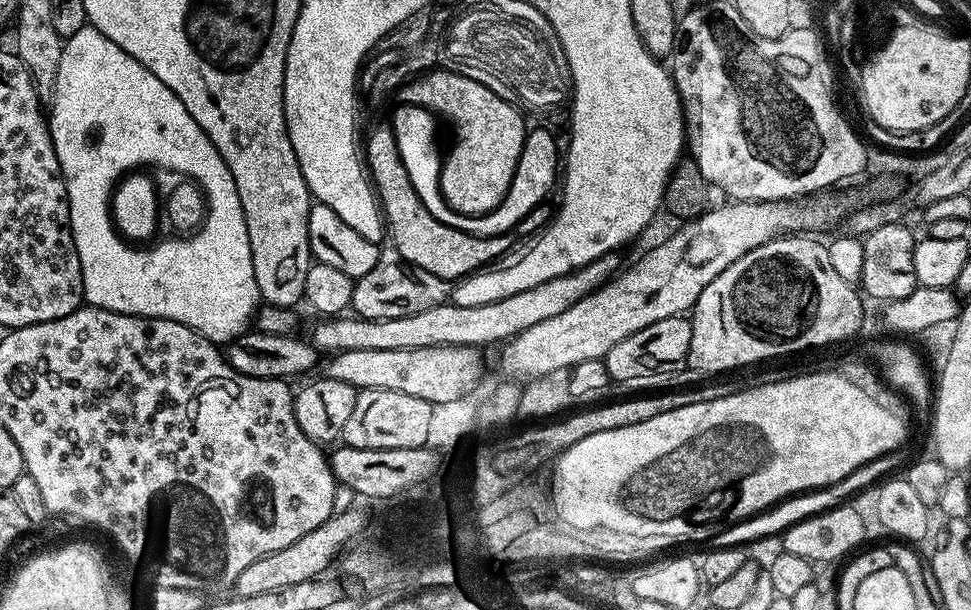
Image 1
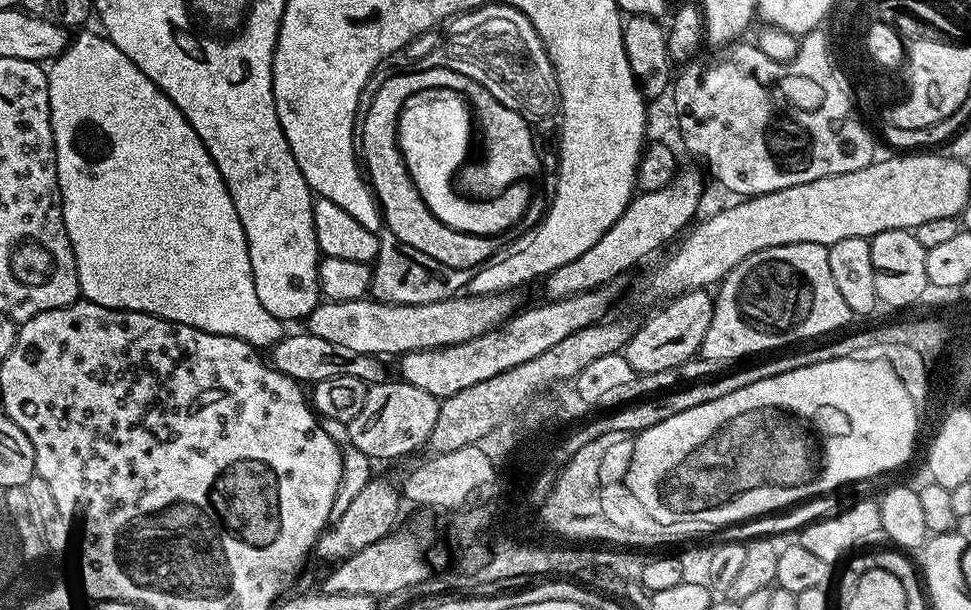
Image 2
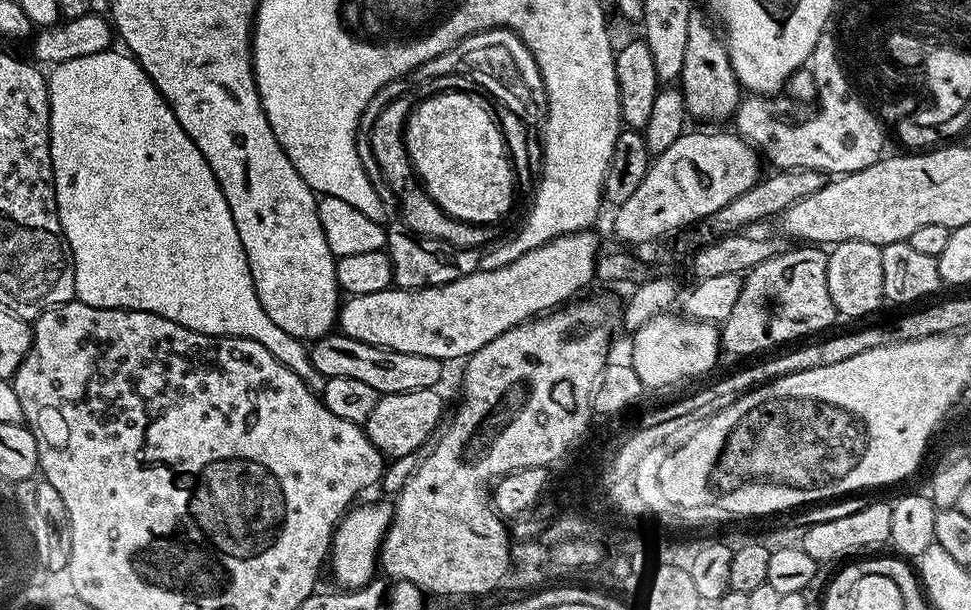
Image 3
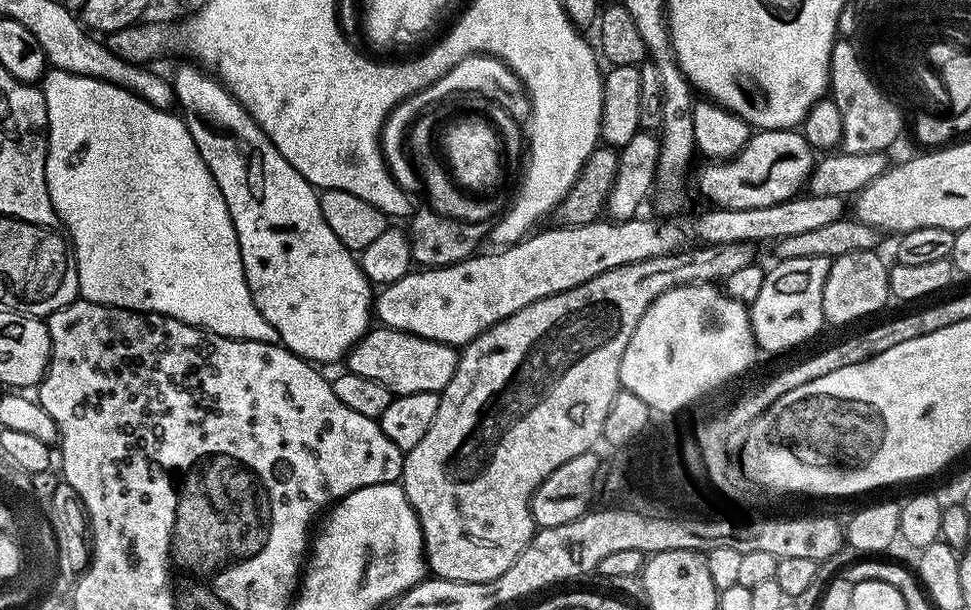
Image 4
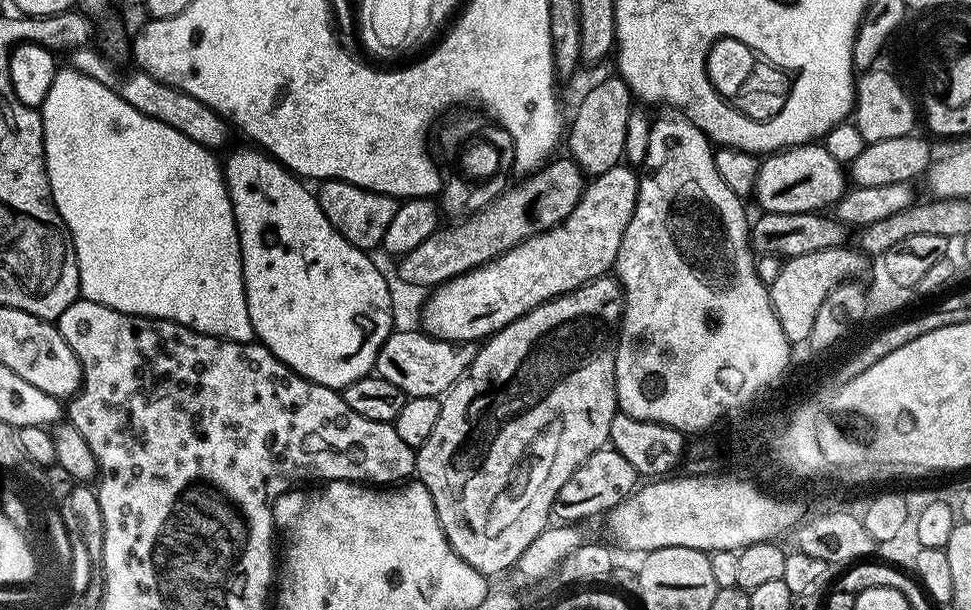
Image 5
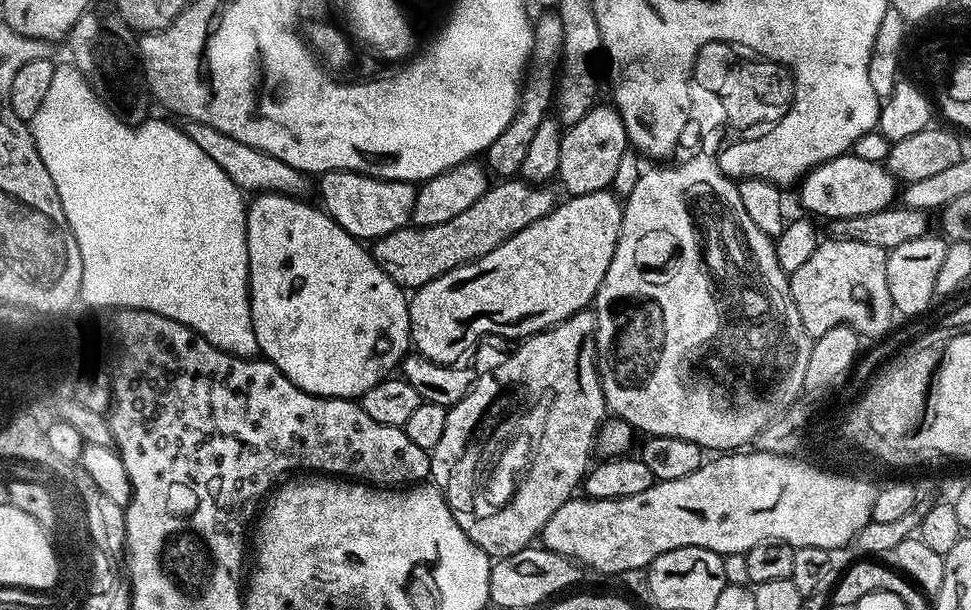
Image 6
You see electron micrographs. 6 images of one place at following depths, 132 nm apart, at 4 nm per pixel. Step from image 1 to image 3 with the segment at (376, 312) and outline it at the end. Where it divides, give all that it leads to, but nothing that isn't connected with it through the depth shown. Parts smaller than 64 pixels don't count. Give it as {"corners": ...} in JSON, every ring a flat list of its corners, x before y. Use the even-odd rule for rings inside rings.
{"corners":[[403,222,389,223,386,231,388,243,386,251,392,263,392,282,397,288,418,290,430,286,442,286,446,282,458,282,458,278,466,278,466,274,480,271,481,253,474,248,454,248,451,244,429,242,418,238]]}

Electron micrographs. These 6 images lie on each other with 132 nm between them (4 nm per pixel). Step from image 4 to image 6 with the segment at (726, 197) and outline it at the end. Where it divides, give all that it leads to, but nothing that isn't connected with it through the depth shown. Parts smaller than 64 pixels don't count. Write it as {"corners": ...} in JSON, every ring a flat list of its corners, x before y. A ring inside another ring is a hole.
{"corners":[[851,154,823,160,817,168,810,168,803,180,799,181,799,188,801,206,813,212,808,213,813,217,824,216,825,221,854,218,857,214,874,214,874,210,893,207,898,196,898,182,884,164,866,162,866,158]]}

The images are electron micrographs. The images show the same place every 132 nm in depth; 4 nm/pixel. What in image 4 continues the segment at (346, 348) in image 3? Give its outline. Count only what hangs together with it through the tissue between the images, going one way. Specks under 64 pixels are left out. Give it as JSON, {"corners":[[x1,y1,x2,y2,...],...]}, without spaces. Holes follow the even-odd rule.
{"corners":[[376,326,353,344,346,357,346,368,354,374,362,374,362,378,374,378,374,382,382,382,382,386,386,386,386,390,390,390,393,396,405,396,443,392,450,378,454,378,457,359,457,349,451,344]]}

